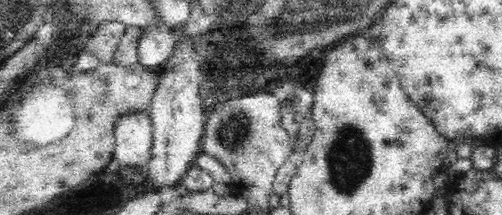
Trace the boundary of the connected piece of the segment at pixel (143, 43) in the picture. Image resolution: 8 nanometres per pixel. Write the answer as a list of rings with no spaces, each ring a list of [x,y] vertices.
[[[156,25],[144,28],[142,34],[138,40],[138,63],[156,69],[170,58],[176,37],[172,31]]]

